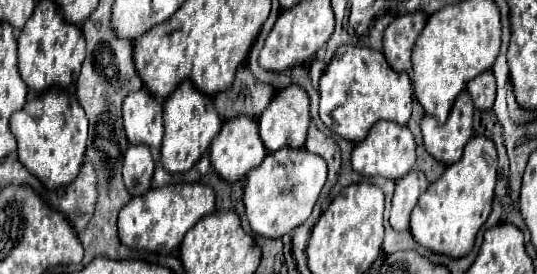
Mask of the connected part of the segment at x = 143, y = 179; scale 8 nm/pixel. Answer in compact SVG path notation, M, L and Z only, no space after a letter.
M129 145L123 163L123 179L131 195L143 195L151 189L155 159L147 145Z

